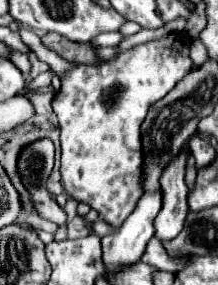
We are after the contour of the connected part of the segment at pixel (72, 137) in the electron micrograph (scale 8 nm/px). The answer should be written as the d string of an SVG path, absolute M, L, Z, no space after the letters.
M28 29L20 31L20 37L26 45L32 47L36 57L50 65L50 69L60 77L62 81L62 95L58 95L58 103L54 103L54 113L60 123L60 183L68 197L72 197L76 203L86 203L94 211L98 211L98 217L106 221L112 227L118 227L124 223L124 219L134 211L138 199L144 193L144 153L142 153L142 141L140 141L140 125L146 119L146 113L152 103L162 99L190 69L190 55L184 53L178 47L184 47L190 39L184 33L170 33L162 37L160 41L150 41L144 45L136 45L124 53L116 61L108 61L102 65L76 65L72 61L66 61L56 51L50 51L42 39Z

